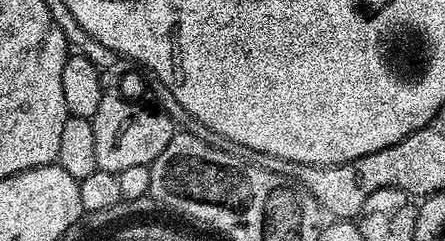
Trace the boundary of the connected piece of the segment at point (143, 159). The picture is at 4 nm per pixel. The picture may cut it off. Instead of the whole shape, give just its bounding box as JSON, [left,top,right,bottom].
[90,94,178,172]

